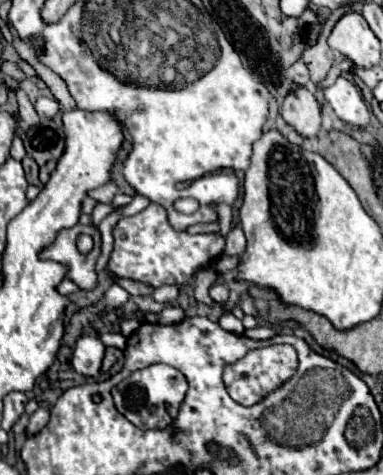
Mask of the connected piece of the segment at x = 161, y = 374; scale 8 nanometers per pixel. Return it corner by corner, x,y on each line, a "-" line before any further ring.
152,364
144,368
144,374
132,374
132,390
130,392
112,392
116,400
116,408
122,416
126,416
138,428
166,428
172,424
178,408
186,396
188,382
186,376
168,366
168,364

